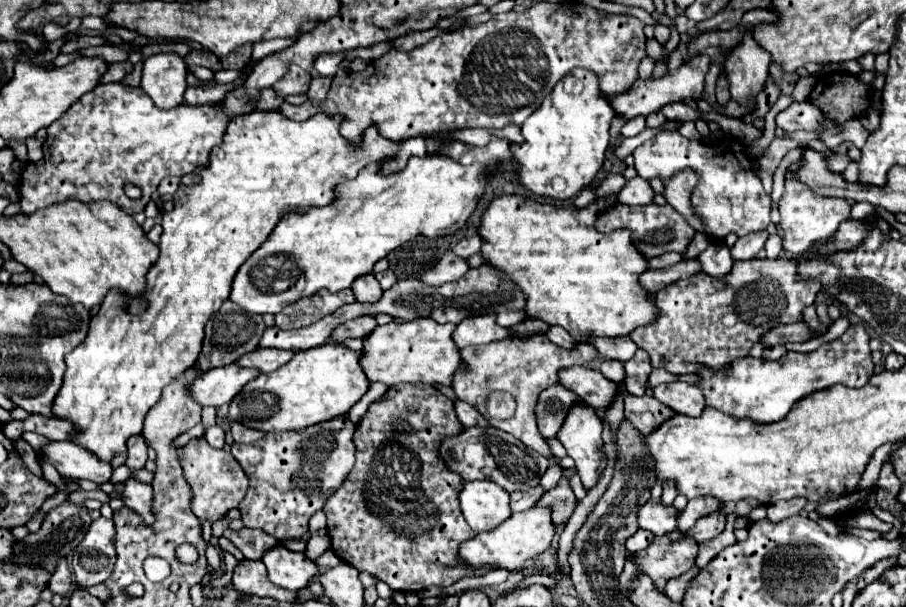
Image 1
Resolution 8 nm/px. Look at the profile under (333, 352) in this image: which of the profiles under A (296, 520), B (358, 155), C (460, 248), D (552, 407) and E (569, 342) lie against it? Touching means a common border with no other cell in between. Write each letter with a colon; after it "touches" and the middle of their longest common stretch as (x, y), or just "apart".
A: touches (306, 426)
B: apart
C: apart
D: apart
E: apart

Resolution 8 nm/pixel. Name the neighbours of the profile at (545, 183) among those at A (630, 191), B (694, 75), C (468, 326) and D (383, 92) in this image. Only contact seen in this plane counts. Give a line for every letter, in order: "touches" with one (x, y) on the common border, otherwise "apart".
A: apart
B: touches (612, 105)
C: apart
D: touches (593, 72)

